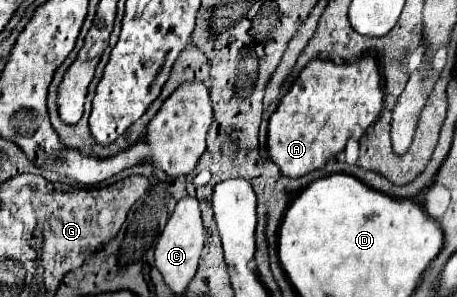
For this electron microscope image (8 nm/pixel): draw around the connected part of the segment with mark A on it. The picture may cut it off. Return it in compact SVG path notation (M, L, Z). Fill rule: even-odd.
M364 56L354 64L336 66L330 60L314 58L292 84L292 88L282 96L278 110L270 116L268 122L268 152L272 162L286 174L288 178L300 178L310 174L312 170L322 168L332 156L344 150L346 142L360 140L364 132L380 118L384 110L384 86L378 60L374 56Z

